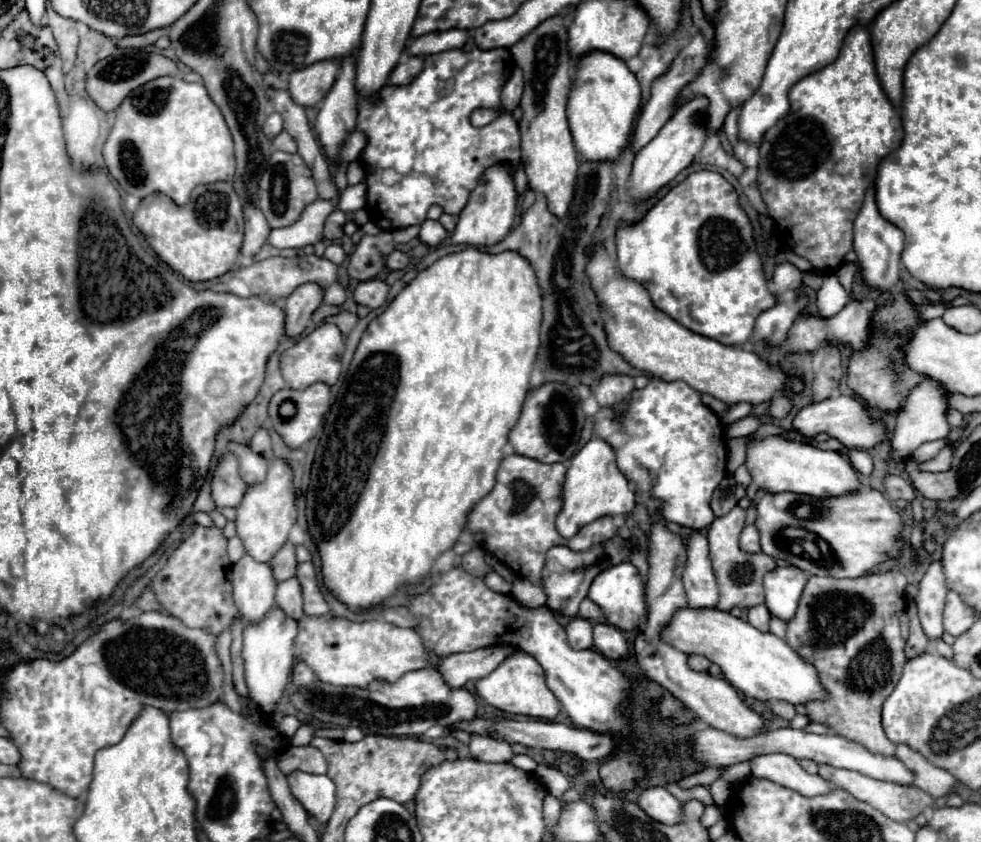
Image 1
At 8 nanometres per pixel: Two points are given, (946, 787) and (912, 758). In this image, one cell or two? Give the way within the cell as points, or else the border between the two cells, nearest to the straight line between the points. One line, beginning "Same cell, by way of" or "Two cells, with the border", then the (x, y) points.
Same cell, by way of (926, 775)

